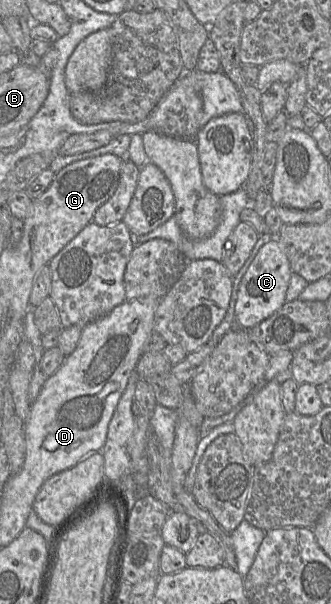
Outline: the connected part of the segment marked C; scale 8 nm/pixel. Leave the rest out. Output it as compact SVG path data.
M278 238L265 243L243 276L235 303L235 319L238 327L250 329L271 316L286 302L286 293L292 275L289 260Z

